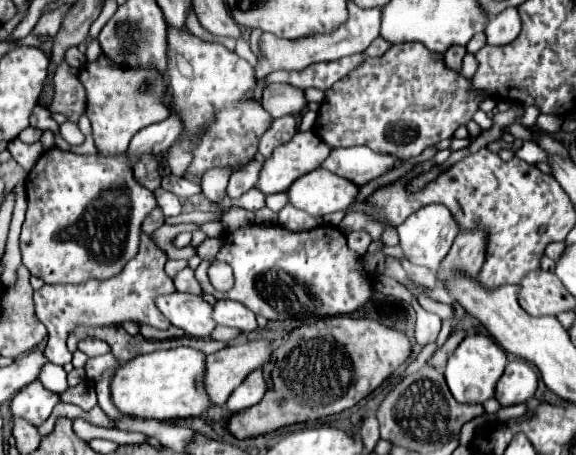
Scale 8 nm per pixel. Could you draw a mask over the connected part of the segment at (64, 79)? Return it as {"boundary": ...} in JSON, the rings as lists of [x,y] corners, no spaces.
{"boundary":[[[65,61],[57,69],[53,83],[55,83],[55,95],[53,95],[49,111],[63,113],[67,115],[69,121],[77,123],[85,107],[85,89],[81,81],[69,73],[69,65]]]}

